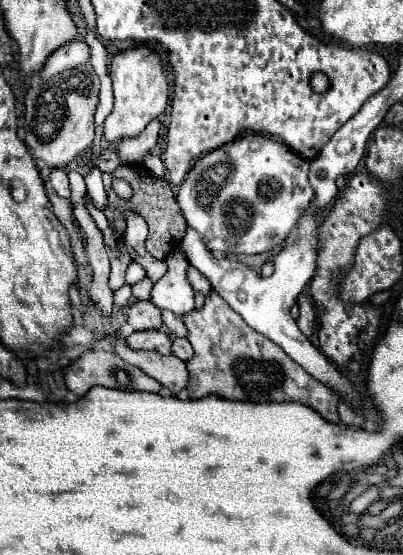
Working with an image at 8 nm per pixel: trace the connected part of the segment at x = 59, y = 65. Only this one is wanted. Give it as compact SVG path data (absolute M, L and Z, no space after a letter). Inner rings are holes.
M75 40L75 42L65 44L63 48L59 48L51 54L51 58L47 60L41 76L55 76L59 72L71 70L79 64L87 64L89 58L91 58L89 46L83 40Z

